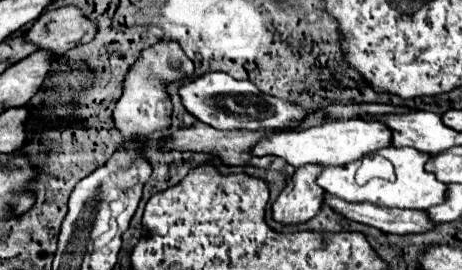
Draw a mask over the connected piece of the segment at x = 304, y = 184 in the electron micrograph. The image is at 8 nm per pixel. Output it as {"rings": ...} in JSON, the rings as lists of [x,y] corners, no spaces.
{"rings":[[[307,164],[295,170],[279,198],[273,202],[273,218],[277,222],[301,224],[319,212],[325,190],[317,186],[315,180],[321,170],[323,166],[319,164]]]}

